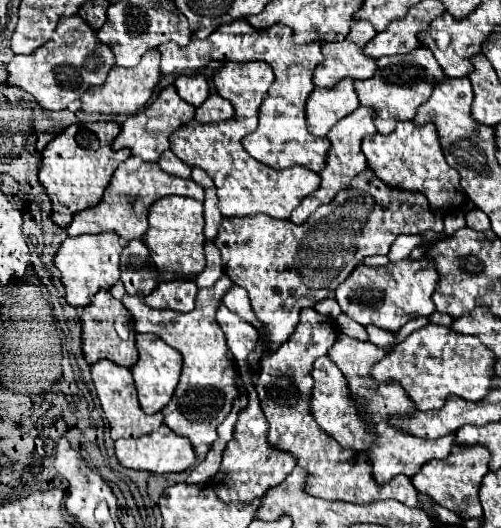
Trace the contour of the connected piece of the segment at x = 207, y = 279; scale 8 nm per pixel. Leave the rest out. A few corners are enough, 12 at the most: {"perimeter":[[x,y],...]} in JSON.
{"perimeter":[[214,240],[206,242],[206,270],[198,288],[214,286],[222,276],[222,258]]}

